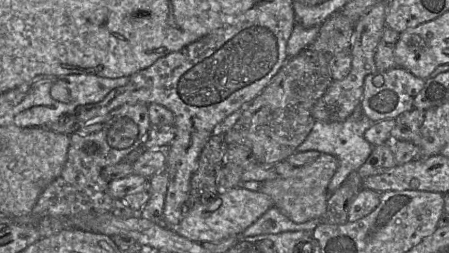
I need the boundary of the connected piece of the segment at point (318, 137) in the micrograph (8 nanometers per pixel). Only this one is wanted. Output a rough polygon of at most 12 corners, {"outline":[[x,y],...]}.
{"outline":[[358,106],[342,122],[315,121],[296,152],[337,158],[329,194],[367,160],[372,125]]}

